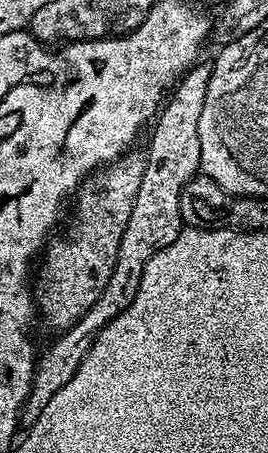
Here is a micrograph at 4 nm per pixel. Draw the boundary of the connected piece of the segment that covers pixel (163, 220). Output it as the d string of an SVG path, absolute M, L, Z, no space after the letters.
M205 60L199 61L197 64L191 66L188 73L176 83L173 90L169 91L168 97L163 101L156 117L153 119L152 127L154 131L150 134L150 143L144 146L144 153L146 155L146 163L144 164L144 176L140 180L140 192L136 192L136 204L132 204L132 216L128 216L128 228L124 228L124 236L120 240L120 252L116 252L116 268L112 268L112 276L108 279L108 285L105 286L104 292L100 292L100 300L96 300L96 304L92 304L92 308L88 312L84 312L84 316L80 316L80 320L76 320L76 324L72 324L68 329L61 331L57 335L58 338L46 351L39 353L36 358L36 365L34 368L34 383L30 385L30 397L26 399L26 405L22 407L20 415L20 422L23 427L28 428L33 422L37 422L41 414L46 413L46 405L48 400L52 400L56 396L56 392L60 392L60 388L64 388L64 384L68 384L68 380L72 380L72 376L76 376L76 368L84 365L84 359L88 351L91 350L94 344L96 335L101 334L105 326L110 325L110 322L120 316L120 312L124 312L124 308L128 308L128 304L132 304L142 289L142 277L144 276L144 264L148 264L148 260L152 260L152 256L156 256L156 252L160 252L164 248L168 248L168 244L174 243L176 236L180 236L180 232L184 229L184 223L180 216L180 192L186 187L186 182L192 180L195 174L199 173L202 161L200 160L200 116L204 109L204 100L208 96L208 80L210 79L211 63Z

